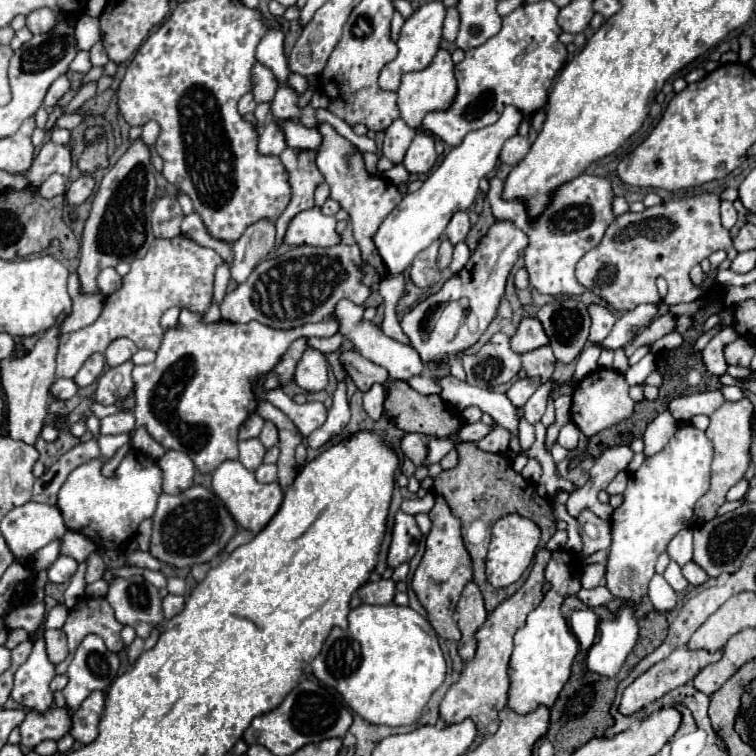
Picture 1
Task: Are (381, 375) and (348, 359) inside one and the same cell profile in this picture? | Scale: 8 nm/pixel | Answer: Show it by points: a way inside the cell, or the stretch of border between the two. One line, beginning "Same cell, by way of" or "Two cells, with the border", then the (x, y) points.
Same cell, by way of (365, 369)

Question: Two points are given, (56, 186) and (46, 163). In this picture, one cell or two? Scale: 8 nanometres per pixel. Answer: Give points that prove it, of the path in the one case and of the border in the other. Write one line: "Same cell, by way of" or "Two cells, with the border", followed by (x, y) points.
Two cells, with the border (39, 188), (52, 174), (60, 174), (66, 177)

